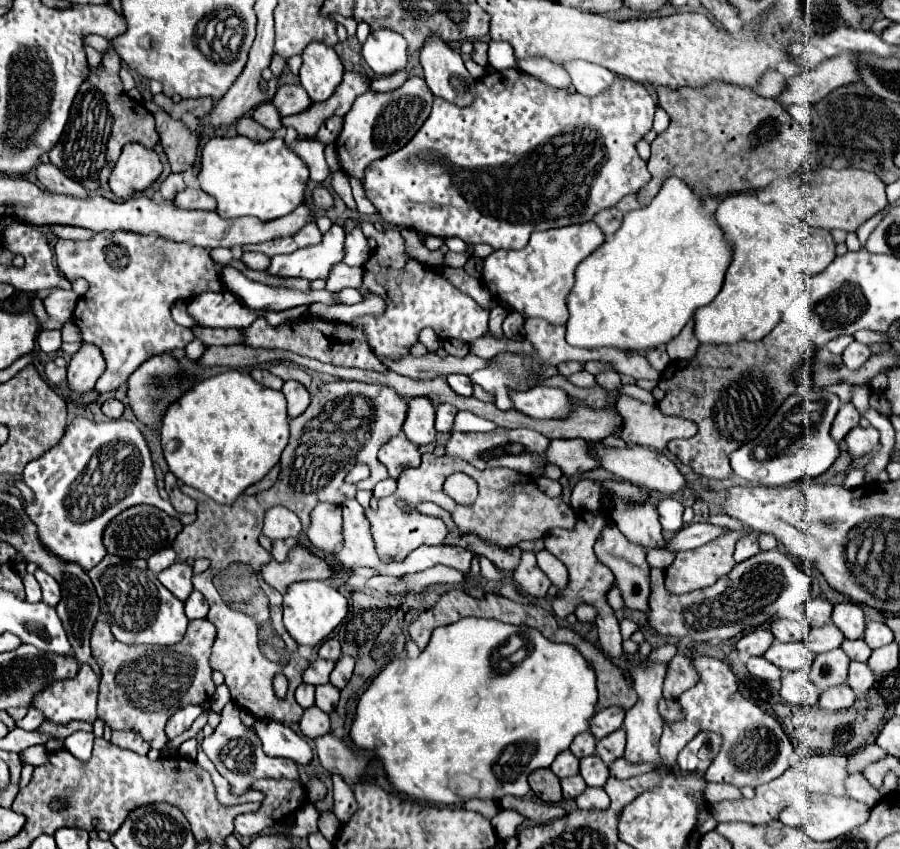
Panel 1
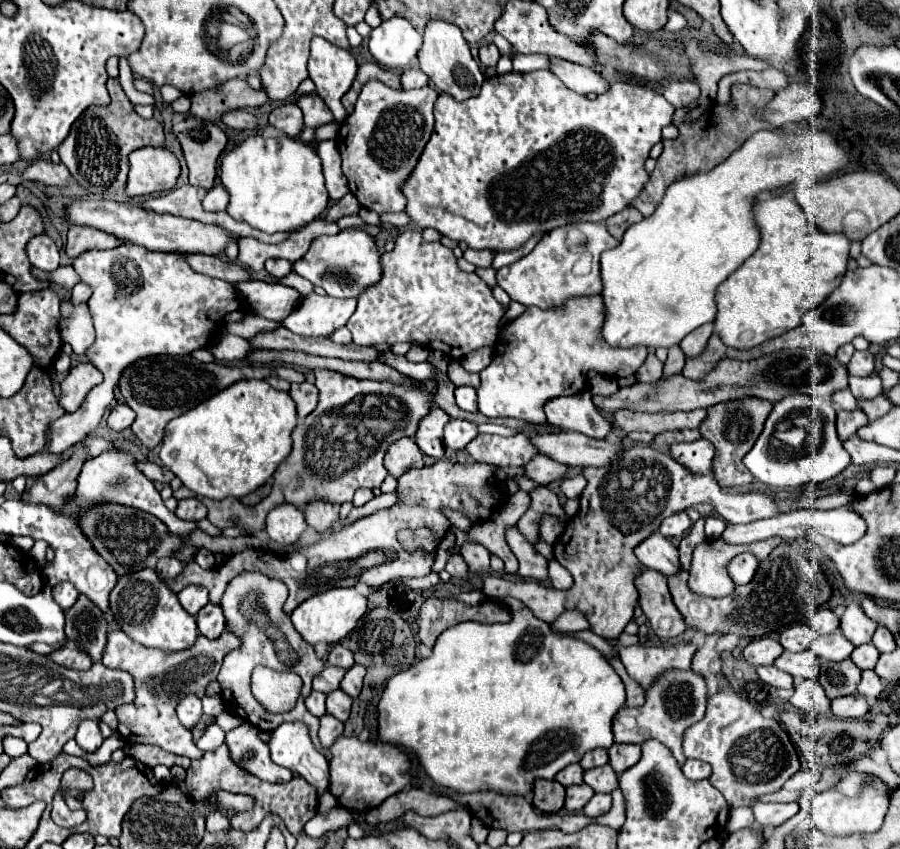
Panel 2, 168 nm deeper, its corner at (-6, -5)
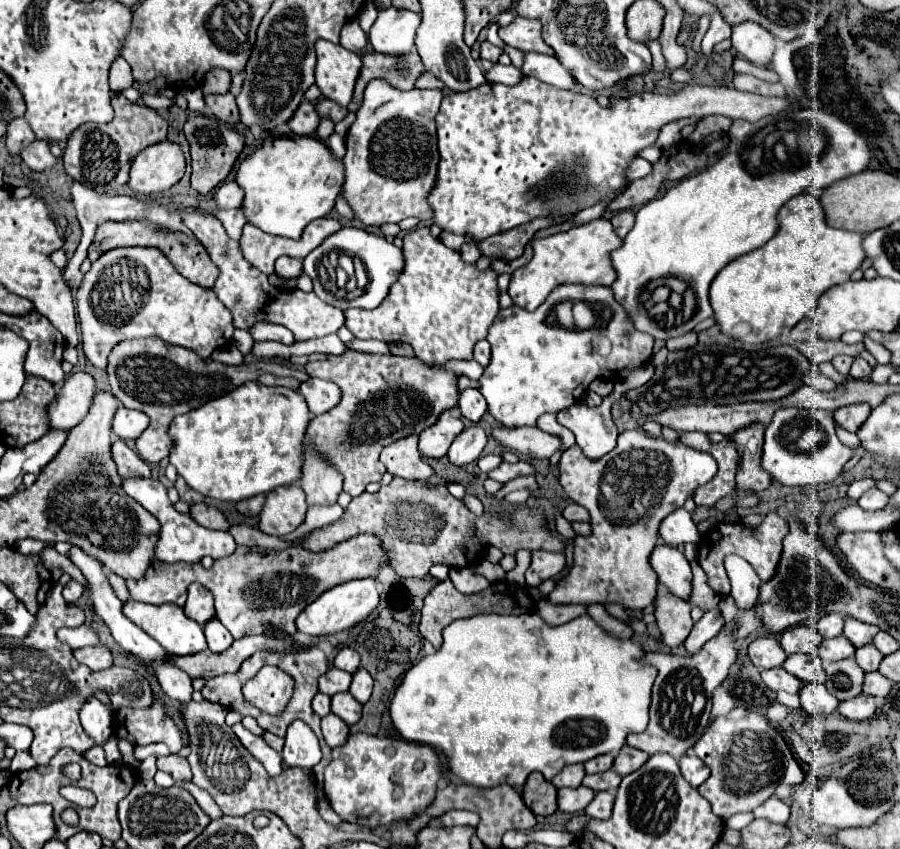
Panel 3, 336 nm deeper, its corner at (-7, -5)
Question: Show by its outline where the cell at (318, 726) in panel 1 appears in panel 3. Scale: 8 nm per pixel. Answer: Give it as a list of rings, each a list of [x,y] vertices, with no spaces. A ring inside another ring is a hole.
[[[334,713],[322,717],[322,735],[330,747],[340,747],[348,741],[348,725]]]

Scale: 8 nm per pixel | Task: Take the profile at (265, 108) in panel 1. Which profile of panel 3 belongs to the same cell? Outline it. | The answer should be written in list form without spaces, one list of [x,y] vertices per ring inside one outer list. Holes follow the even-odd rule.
[[[302,101],[296,115],[288,121],[290,129],[296,135],[312,135],[316,131],[318,123],[320,123],[320,115],[318,115],[314,103],[310,103],[310,101]]]

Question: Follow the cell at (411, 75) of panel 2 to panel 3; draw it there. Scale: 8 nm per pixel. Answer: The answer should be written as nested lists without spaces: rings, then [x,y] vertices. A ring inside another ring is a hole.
[[[424,73],[424,75],[420,75],[420,79],[416,81],[416,87],[418,87],[418,89],[444,89],[444,83],[440,83],[440,79],[436,79],[434,75]]]

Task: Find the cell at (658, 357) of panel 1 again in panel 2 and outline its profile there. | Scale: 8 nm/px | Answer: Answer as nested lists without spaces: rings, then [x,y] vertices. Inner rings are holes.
[[[649,351],[645,362],[636,373],[636,378],[639,382],[655,383],[662,376],[662,371],[663,363],[655,357],[653,351]]]

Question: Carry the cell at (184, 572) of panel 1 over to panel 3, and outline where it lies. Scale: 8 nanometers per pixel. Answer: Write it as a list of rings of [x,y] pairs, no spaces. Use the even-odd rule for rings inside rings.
[[[192,583],[188,587],[188,601],[186,601],[186,607],[184,607],[184,613],[194,619],[196,623],[204,625],[208,623],[210,619],[216,617],[214,613],[214,603],[212,603],[212,593],[200,585],[200,583]]]

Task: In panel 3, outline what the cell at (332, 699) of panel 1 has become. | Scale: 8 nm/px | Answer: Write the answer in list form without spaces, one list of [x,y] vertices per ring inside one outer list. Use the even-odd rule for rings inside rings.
[[[336,693],[332,697],[332,713],[344,723],[354,725],[362,717],[362,705],[350,693]]]

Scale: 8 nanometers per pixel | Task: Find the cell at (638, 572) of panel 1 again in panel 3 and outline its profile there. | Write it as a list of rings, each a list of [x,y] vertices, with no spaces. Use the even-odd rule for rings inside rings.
[[[674,595],[656,599],[656,623],[662,633],[662,641],[668,647],[678,647],[692,631],[690,605]]]

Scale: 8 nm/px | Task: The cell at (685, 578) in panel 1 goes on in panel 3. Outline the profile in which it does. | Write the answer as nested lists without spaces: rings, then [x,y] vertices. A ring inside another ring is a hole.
[[[768,513],[758,527],[748,527],[744,523],[718,523],[710,527],[700,541],[698,547],[698,563],[708,575],[708,585],[722,597],[730,593],[730,579],[724,569],[724,557],[728,553],[736,553],[744,561],[748,561],[762,581],[770,581],[776,573],[776,565],[782,555],[782,539],[788,533],[788,523],[778,513]]]

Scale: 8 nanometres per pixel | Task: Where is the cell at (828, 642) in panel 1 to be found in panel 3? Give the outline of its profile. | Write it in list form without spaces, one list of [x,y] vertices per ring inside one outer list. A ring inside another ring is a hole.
[[[842,635],[836,639],[824,639],[820,643],[820,657],[824,663],[854,657],[854,651],[856,651],[856,647],[852,643],[848,643],[848,639],[844,639]]]

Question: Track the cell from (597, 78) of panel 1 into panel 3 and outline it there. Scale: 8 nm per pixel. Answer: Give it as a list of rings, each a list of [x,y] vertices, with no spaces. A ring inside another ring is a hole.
[[[524,53],[524,65],[520,69],[526,77],[536,77],[542,83],[550,83],[560,89],[572,89],[576,81],[564,67],[560,67],[558,59],[552,55],[540,55],[540,53]]]

